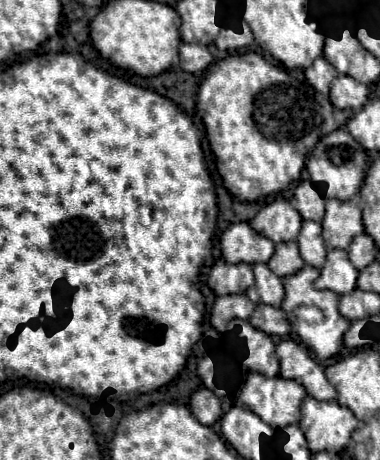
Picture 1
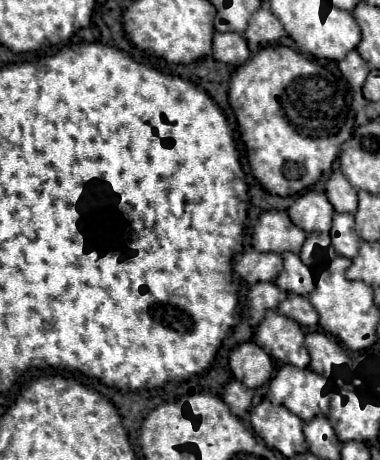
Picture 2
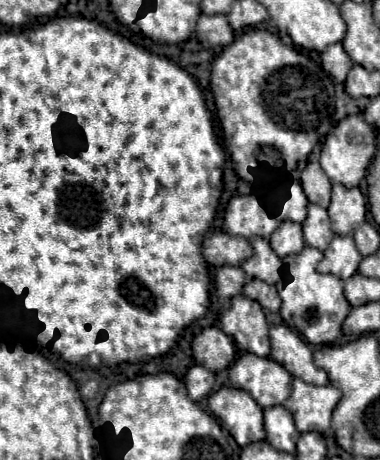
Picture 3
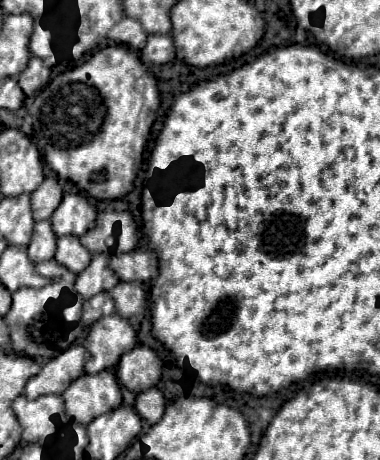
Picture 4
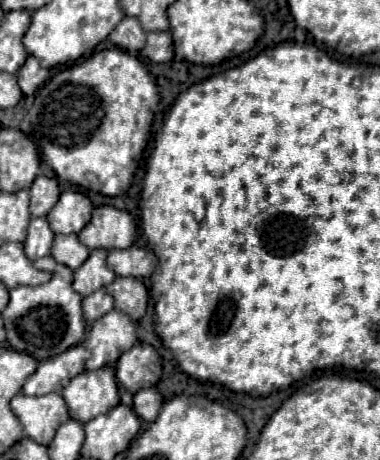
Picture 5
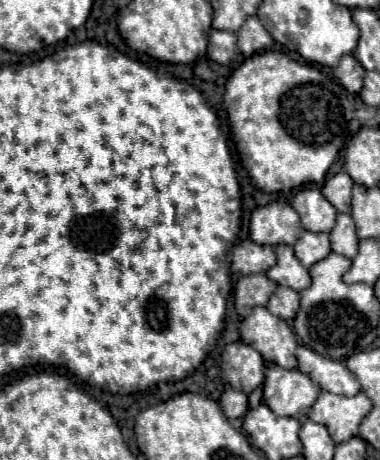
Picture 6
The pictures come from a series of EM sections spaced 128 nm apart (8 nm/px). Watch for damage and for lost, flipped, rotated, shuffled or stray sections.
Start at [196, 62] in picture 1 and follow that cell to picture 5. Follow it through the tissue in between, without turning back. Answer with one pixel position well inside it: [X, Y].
[159, 47]

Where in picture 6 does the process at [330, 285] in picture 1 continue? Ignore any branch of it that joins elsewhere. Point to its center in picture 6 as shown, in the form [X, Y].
[372, 263]

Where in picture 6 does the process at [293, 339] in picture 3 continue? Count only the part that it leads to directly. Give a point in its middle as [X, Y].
[331, 375]

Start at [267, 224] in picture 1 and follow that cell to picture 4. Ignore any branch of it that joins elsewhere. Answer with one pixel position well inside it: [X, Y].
[74, 217]

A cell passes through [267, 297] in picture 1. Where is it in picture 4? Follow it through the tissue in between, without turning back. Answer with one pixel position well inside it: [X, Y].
[95, 278]

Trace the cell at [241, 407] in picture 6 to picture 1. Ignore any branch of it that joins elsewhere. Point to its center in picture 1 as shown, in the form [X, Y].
[205, 407]

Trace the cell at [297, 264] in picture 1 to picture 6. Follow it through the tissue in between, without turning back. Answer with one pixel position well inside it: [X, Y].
[311, 248]

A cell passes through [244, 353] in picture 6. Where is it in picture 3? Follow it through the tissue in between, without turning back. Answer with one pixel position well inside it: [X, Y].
[212, 348]

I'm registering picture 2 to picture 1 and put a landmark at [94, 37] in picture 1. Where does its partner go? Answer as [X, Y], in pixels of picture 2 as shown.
[126, 29]

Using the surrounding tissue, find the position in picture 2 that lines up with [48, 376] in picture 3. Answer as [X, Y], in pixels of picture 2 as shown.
[90, 402]

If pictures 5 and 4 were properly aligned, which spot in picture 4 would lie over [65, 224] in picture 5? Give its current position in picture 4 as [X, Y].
[65, 224]

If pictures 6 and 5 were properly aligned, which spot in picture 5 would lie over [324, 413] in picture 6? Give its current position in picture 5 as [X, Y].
[55, 413]

